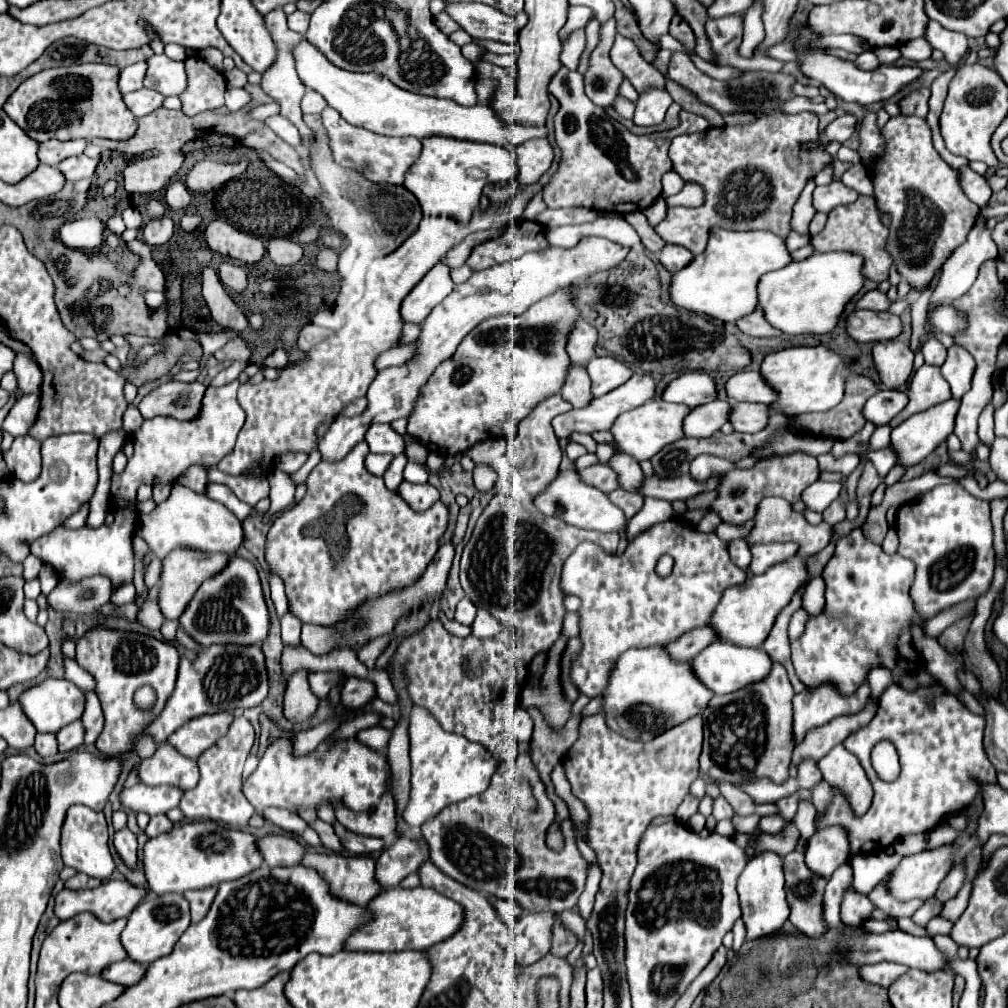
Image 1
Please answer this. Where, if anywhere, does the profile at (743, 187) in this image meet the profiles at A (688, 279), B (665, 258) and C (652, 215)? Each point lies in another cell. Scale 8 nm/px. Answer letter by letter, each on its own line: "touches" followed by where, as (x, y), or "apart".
A: touches (738, 231)
B: touches (681, 245)
C: touches (663, 219)

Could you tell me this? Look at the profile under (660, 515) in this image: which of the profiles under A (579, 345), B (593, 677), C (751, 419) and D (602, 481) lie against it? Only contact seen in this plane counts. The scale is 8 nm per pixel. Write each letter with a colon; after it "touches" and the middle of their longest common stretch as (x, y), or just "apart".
A: apart
B: touches (650, 527)
C: apart
D: apart

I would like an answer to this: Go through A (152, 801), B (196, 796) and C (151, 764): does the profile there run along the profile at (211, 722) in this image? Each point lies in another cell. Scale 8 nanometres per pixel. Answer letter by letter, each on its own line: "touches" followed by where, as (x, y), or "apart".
A: apart
B: touches (216, 740)
C: touches (180, 752)

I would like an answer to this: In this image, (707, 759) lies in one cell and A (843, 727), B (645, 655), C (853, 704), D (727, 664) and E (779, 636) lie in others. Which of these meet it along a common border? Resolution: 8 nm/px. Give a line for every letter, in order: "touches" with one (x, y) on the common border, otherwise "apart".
A: touches (791, 754)
B: touches (707, 704)
C: touches (792, 719)
D: touches (747, 685)
E: touches (787, 675)

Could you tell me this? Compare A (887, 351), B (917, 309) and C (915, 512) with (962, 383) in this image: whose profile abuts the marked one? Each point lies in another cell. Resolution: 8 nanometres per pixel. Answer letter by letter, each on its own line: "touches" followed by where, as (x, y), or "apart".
A: apart
B: apart
C: apart

